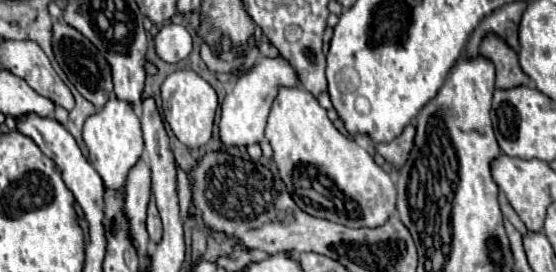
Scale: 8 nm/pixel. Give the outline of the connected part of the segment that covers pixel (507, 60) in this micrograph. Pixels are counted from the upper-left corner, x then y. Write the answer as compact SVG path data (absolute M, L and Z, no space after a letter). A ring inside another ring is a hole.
M489 33L481 39L479 51L481 51L481 55L485 55L487 59L491 59L495 63L497 87L499 89L511 89L511 87L531 83L529 77L519 67L517 53L501 37L497 37L495 33Z

